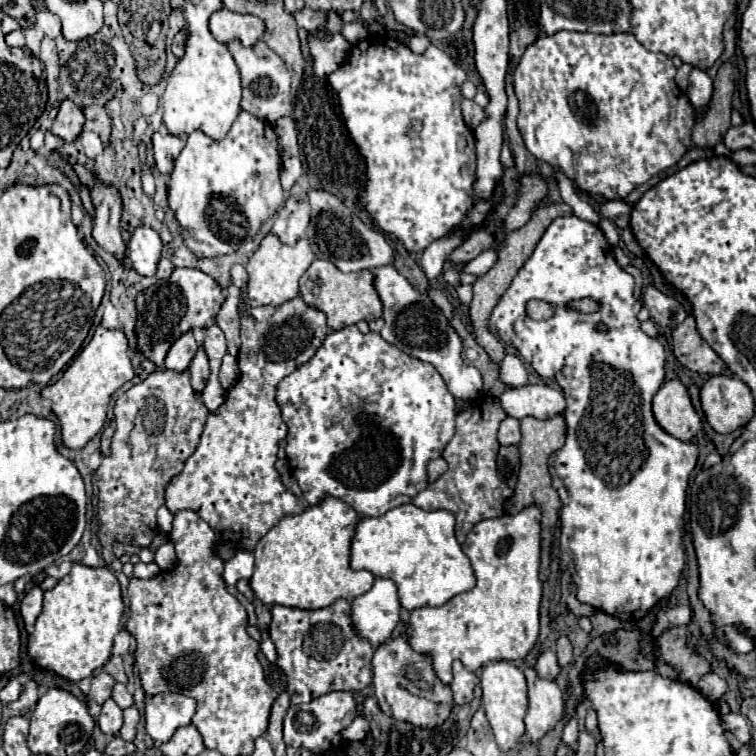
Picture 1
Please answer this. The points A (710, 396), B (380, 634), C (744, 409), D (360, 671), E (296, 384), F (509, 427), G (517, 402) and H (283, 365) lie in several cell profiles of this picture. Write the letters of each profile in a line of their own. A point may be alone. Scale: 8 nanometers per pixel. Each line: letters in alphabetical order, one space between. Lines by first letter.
A C
B
D
E
F
G
H

